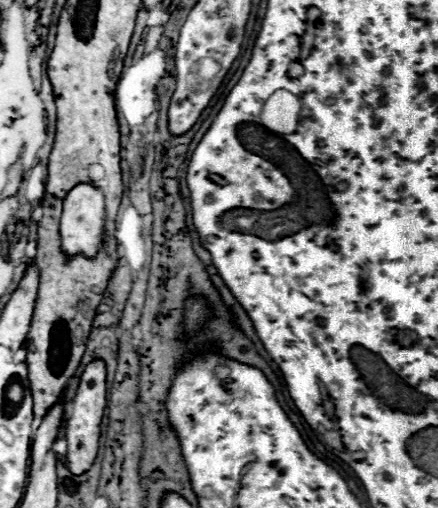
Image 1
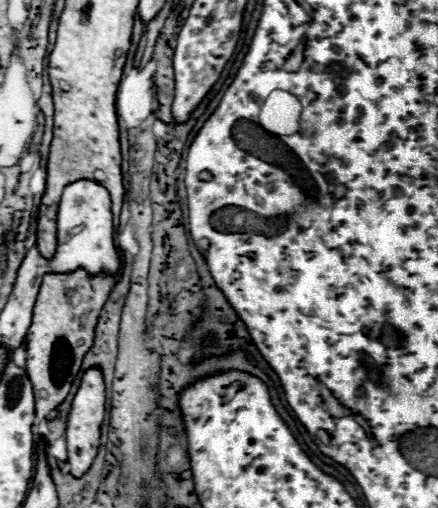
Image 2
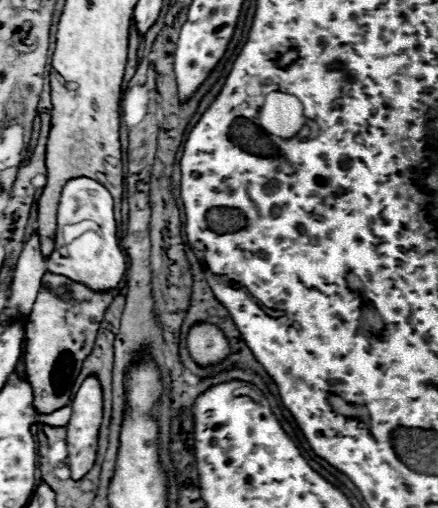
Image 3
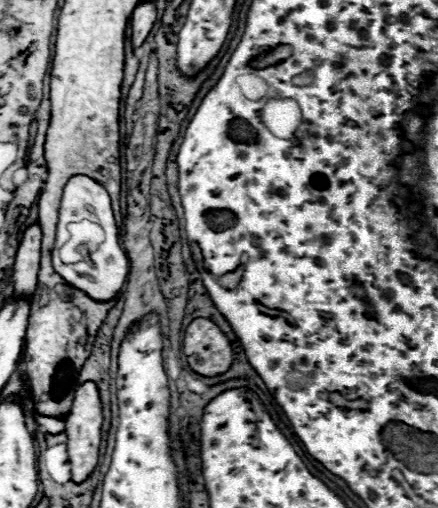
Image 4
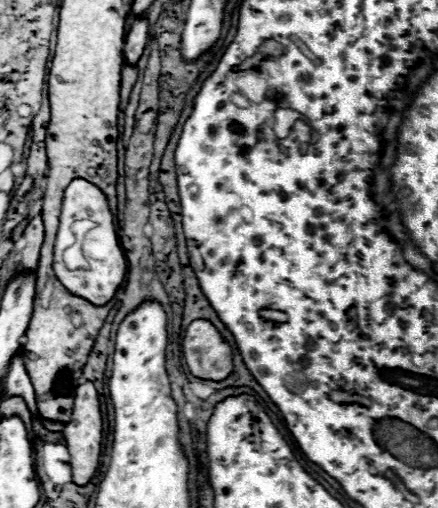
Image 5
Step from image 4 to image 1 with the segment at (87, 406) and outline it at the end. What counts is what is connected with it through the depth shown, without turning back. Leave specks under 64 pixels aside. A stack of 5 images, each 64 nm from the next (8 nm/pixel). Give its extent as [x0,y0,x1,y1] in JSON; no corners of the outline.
[66,360,106,476]

